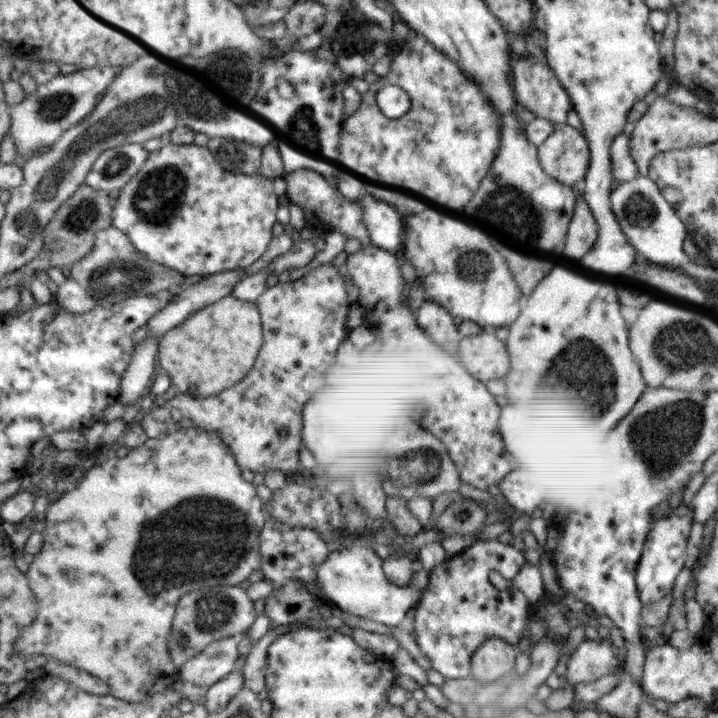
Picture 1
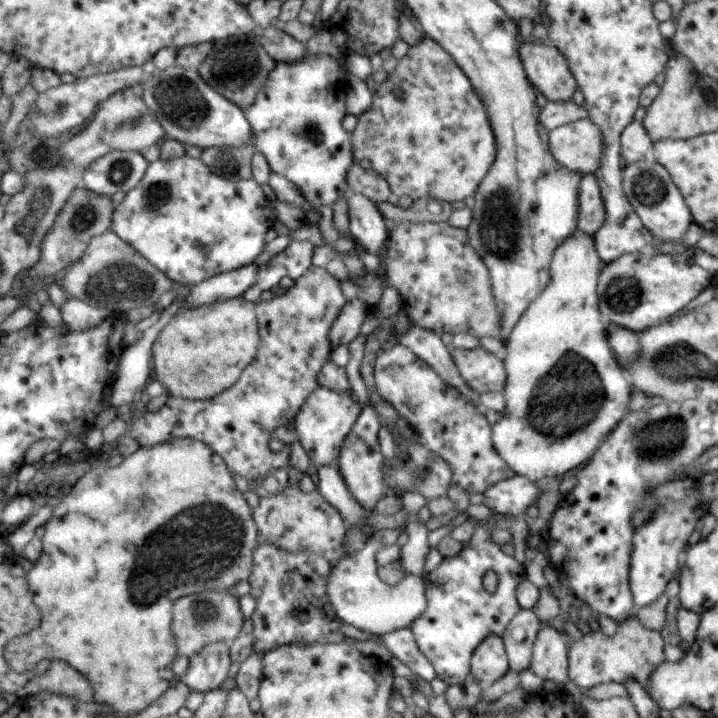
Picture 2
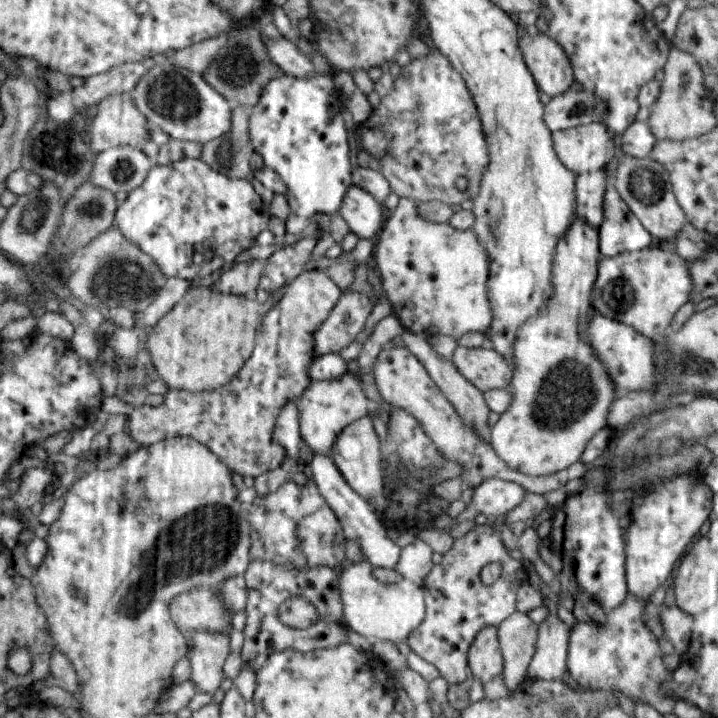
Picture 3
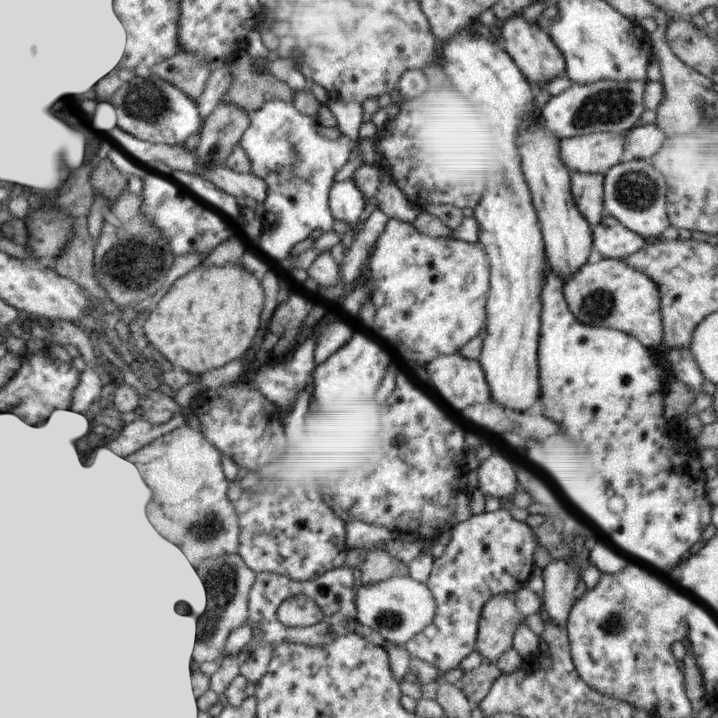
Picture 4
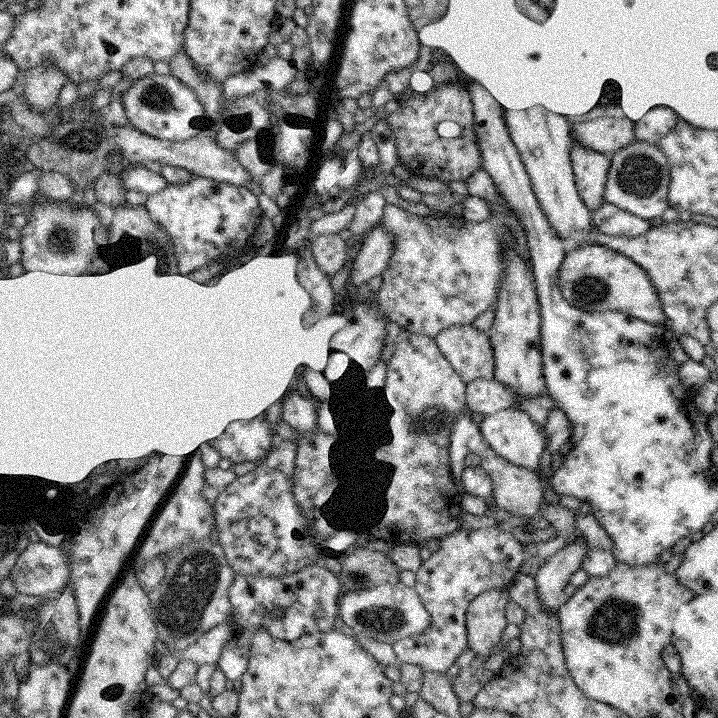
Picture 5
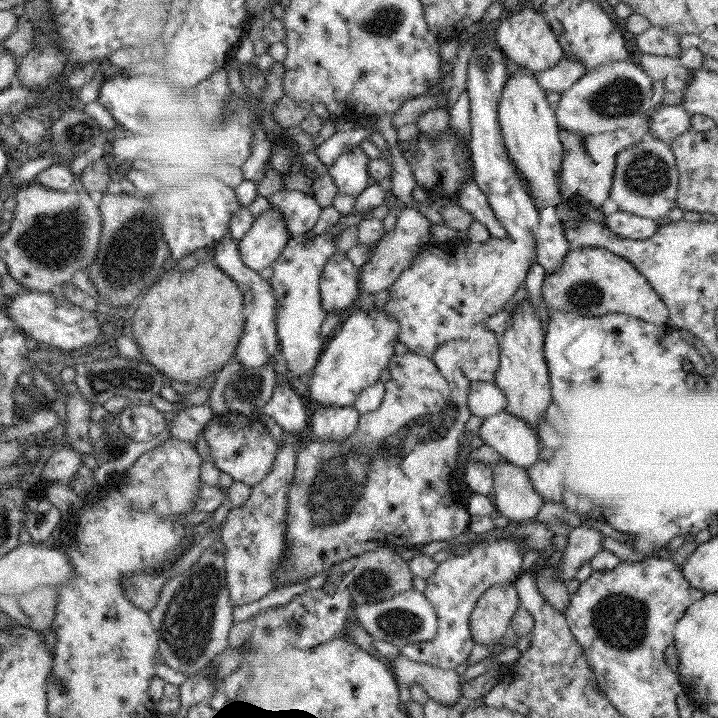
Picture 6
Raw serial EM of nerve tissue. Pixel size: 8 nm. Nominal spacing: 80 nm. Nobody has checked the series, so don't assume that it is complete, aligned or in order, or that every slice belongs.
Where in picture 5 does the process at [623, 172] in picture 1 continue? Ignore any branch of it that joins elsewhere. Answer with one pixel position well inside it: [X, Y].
[654, 123]

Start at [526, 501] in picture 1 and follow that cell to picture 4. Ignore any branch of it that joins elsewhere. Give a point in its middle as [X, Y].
[496, 478]

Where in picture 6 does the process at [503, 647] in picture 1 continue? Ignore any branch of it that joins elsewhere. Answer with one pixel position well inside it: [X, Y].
[491, 619]

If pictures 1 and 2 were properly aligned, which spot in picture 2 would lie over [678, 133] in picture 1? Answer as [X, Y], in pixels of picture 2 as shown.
[686, 118]

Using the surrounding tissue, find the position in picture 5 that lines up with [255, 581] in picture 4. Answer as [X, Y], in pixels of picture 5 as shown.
[236, 575]

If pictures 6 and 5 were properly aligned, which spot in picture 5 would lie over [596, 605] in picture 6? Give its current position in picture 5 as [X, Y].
[591, 605]

